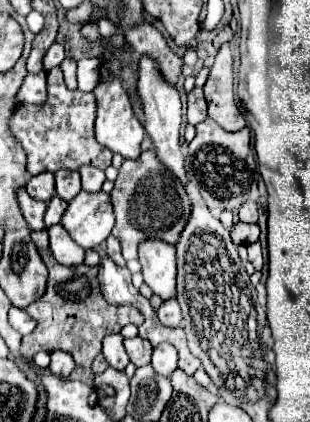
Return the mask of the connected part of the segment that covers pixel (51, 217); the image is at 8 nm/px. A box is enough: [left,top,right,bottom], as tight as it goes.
[45,196,67,228]

